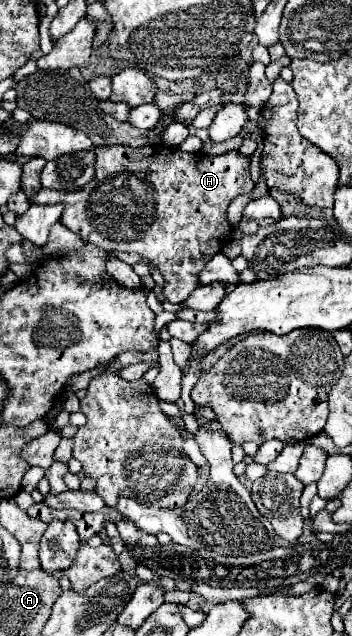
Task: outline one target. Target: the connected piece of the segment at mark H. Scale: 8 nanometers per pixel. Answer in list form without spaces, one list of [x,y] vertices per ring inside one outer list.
[[[94,147],[96,153],[96,175],[90,183],[86,183],[80,191],[62,193],[54,189],[40,189],[30,197],[30,203],[62,203],[64,215],[60,223],[68,227],[72,233],[82,237],[84,241],[100,247],[102,251],[122,251],[122,253],[138,253],[150,261],[154,261],[160,273],[166,277],[168,287],[164,295],[170,303],[184,301],[190,291],[198,285],[198,275],[204,265],[218,253],[226,243],[230,243],[232,227],[226,221],[226,207],[236,195],[250,193],[254,183],[250,179],[248,157],[240,151],[228,151],[218,157],[206,157],[202,153],[182,153],[174,147]]]

